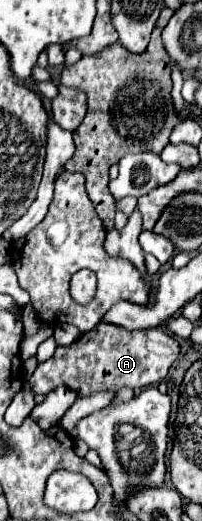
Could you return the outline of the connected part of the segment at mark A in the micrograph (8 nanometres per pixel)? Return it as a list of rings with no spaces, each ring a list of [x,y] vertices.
[[[99,323],[95,329],[83,333],[69,347],[57,347],[49,361],[37,365],[35,373],[29,377],[29,385],[35,395],[47,395],[55,387],[65,385],[79,397],[87,397],[107,389],[119,391],[123,385],[131,389],[141,389],[165,379],[177,355],[179,343],[159,327],[125,331],[123,327],[109,327],[109,323]]]

